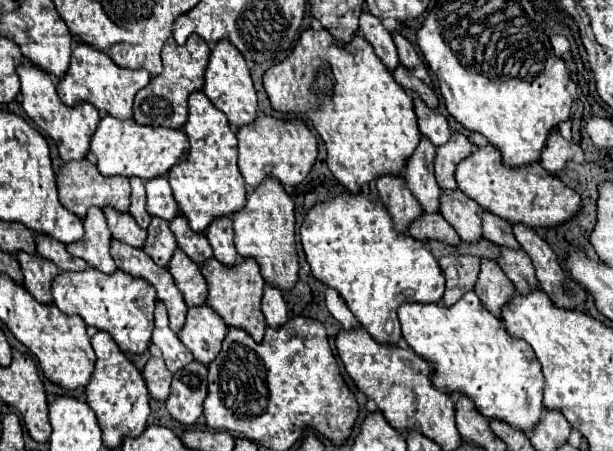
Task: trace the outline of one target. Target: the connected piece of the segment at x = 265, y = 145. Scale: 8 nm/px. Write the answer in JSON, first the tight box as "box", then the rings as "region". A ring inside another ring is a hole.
{"box":[237,115,317,187],"region":[[[259,115],[253,127],[237,131],[239,139],[239,171],[249,187],[259,187],[263,179],[277,179],[283,187],[297,187],[311,173],[317,161],[317,139],[303,121],[285,121]]]}

